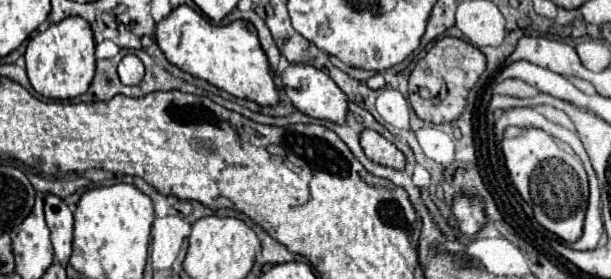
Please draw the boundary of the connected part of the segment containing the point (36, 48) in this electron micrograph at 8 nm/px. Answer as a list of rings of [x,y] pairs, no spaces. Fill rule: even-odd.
[[[68,16],[58,24],[50,24],[46,32],[38,32],[30,38],[26,46],[26,72],[30,78],[32,88],[54,100],[70,100],[84,94],[94,78],[96,72],[96,58],[94,58],[94,34],[90,24],[80,16]]]

